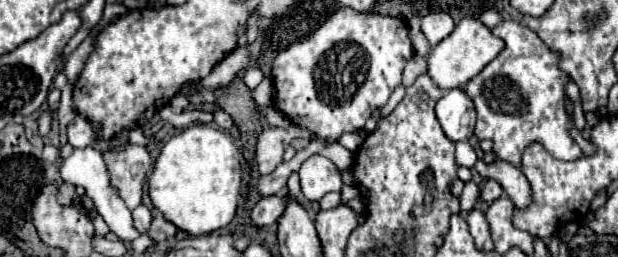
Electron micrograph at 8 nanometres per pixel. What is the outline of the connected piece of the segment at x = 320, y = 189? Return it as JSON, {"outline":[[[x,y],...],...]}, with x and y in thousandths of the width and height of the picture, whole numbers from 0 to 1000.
{"outline":[[[505,603],[485,650],[485,720],[498,782],[518,782],[528,751],[553,735],[550,658],[531,611]]]}

